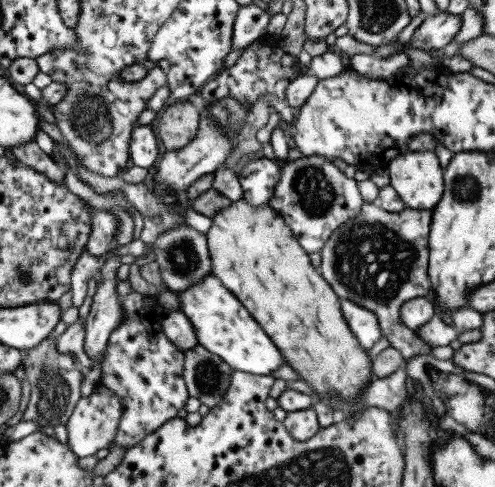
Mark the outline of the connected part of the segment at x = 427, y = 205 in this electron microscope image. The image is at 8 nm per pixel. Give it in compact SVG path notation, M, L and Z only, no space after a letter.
M434 151L402 153L390 161L387 167L390 171L389 185L394 187L408 208L431 211L440 202L444 192L444 169Z

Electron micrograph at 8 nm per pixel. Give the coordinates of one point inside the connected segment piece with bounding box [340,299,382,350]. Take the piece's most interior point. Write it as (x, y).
(364, 324)

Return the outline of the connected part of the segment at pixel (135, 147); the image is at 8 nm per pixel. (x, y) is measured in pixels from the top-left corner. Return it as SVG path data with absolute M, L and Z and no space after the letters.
M150 125L133 128L129 142L129 154L134 165L149 169L157 164L158 140Z

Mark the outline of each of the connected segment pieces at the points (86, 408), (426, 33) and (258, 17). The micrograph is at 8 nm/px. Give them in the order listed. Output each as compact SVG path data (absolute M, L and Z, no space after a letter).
M101 381L88 397L81 397L76 408L65 425L68 431L68 445L71 452L80 458L92 457L99 450L108 448L114 440L120 417L122 417L122 400L110 388L106 388Z
M446 11L434 17L426 17L414 30L414 36L409 40L414 48L420 50L444 49L460 31L461 16L453 16Z
M239 6L233 25L232 49L246 48L264 36L269 19L265 10L258 6Z

